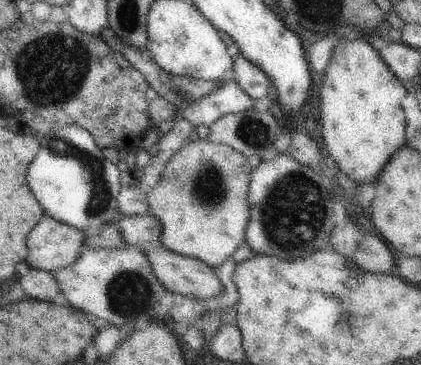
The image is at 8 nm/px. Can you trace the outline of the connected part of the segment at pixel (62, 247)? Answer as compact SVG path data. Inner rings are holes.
M45 215L28 237L26 261L30 268L54 273L78 259L87 235L83 229Z

